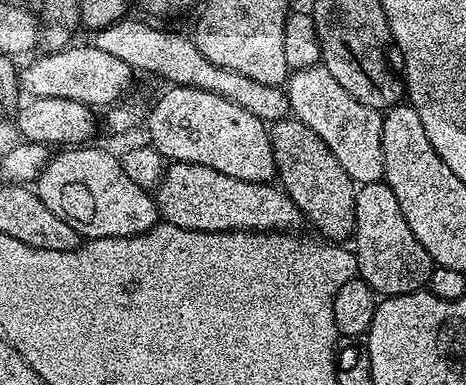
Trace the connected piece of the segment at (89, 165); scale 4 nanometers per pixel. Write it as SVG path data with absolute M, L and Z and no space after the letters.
M85 144L75 148L64 148L53 153L48 162L42 168L42 172L36 177L34 183L36 195L58 216L66 220L74 232L78 232L81 239L93 238L125 238L131 234L145 234L158 222L158 211L153 195L147 189L134 184L130 176L122 168L117 155L108 150L99 150L96 144Z

